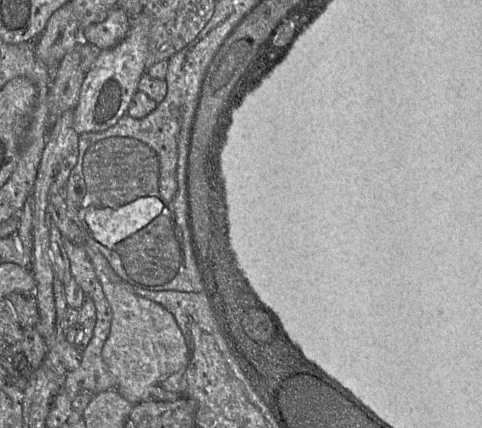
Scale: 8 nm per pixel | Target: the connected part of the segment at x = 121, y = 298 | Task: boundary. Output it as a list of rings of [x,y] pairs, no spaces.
[[[87,243],[83,245],[112,309],[108,338],[102,359],[116,380],[116,390],[135,405],[151,399],[151,388],[186,366],[189,357],[184,335],[174,316],[160,304],[138,296],[133,287],[120,278],[107,259]]]

